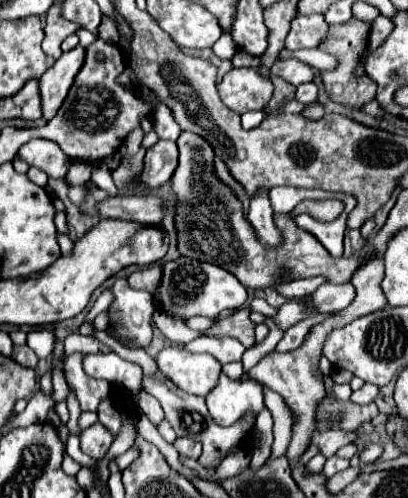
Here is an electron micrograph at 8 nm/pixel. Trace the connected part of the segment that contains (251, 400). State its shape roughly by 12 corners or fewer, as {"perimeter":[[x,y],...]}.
{"perimeter":[[228,379],[206,395],[218,425],[246,411],[260,413],[264,395],[254,379]]}

